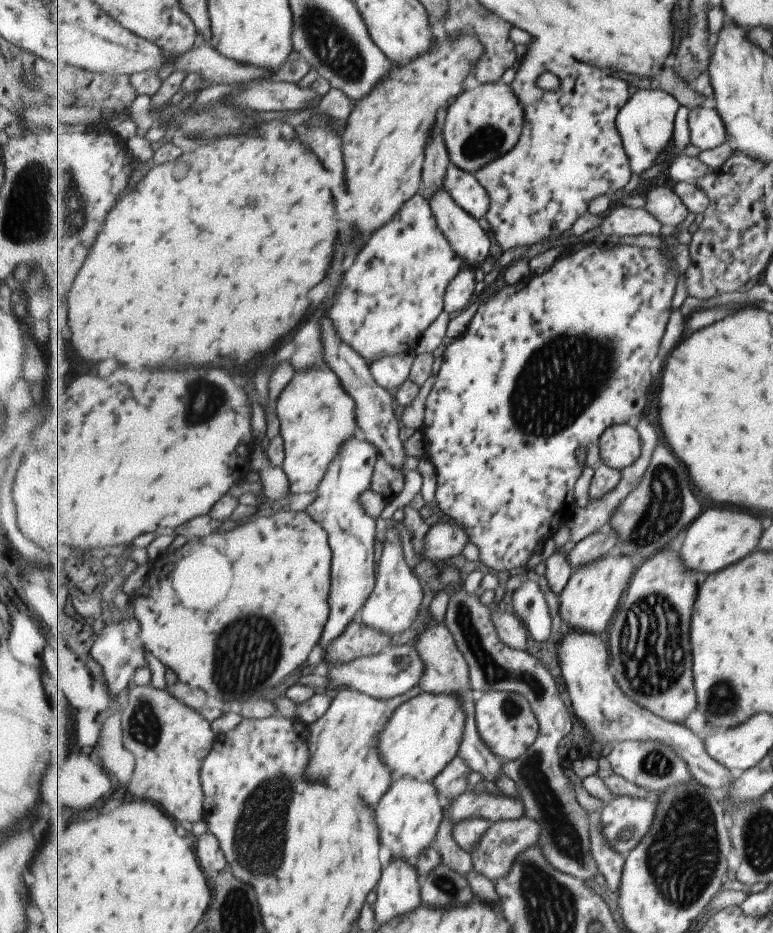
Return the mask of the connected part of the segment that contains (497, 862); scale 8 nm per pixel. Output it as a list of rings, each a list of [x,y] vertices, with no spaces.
[[[523,816],[523,818],[517,818],[517,820],[511,819],[492,823],[492,827],[482,836],[481,843],[478,844],[472,854],[474,869],[485,874],[487,878],[491,878],[493,882],[499,880],[501,874],[509,872],[509,868],[513,866],[515,858],[519,856],[519,850],[525,850],[525,848],[538,842],[541,831],[540,820],[533,817],[529,818],[529,816]]]

